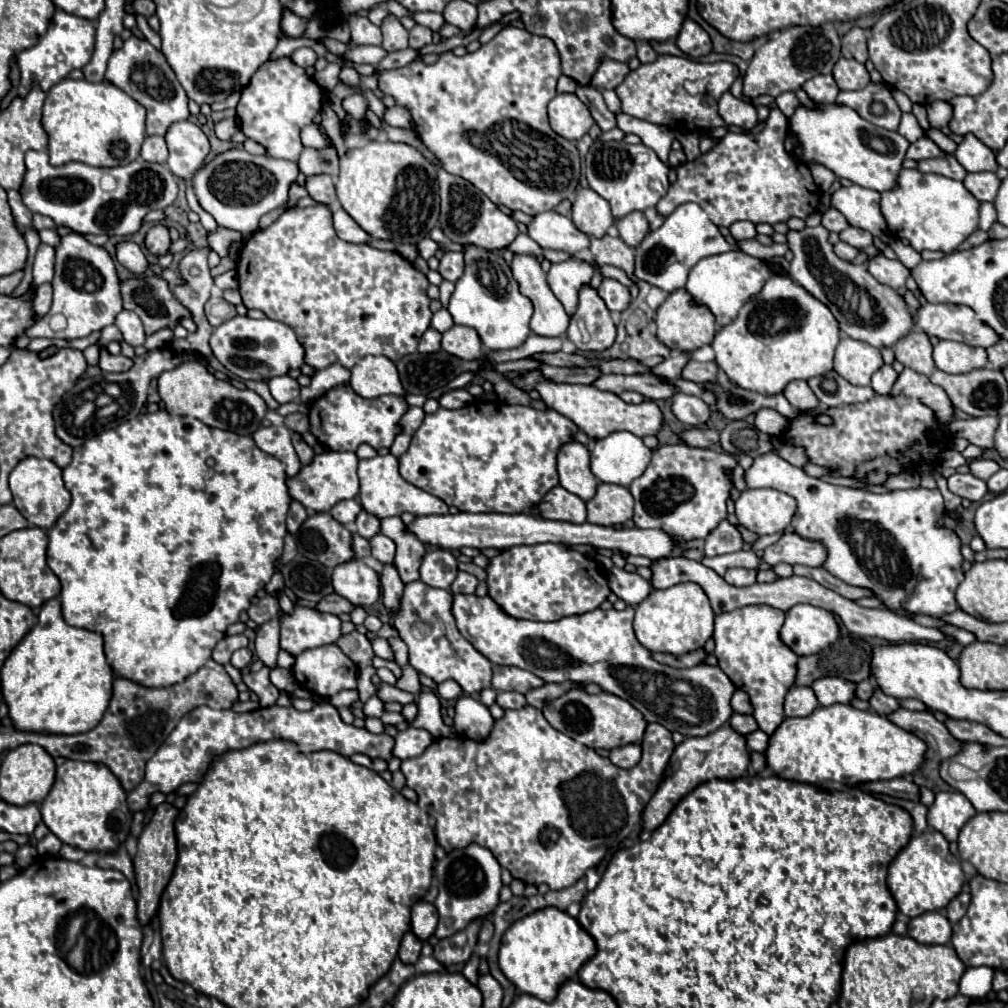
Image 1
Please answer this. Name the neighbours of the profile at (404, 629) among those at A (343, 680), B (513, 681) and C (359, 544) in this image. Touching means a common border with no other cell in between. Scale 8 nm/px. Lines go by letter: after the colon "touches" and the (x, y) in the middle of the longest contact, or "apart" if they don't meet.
A: apart
B: touches (492, 675)
C: apart

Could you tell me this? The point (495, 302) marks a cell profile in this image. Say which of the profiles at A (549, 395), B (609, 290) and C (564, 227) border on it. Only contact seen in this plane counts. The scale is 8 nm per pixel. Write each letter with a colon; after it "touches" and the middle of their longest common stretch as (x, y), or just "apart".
A: apart
B: apart
C: apart

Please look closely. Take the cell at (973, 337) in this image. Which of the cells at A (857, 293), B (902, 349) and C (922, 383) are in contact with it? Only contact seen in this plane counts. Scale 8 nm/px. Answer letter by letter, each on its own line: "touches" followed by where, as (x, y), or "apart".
A: touches (912, 319)
B: touches (922, 331)
C: apart

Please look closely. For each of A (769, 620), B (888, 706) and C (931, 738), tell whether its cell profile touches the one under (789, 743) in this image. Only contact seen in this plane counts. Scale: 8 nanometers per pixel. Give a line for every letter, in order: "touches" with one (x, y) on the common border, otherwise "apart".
A: touches (778, 726)
B: touches (878, 713)
C: touches (910, 732)

